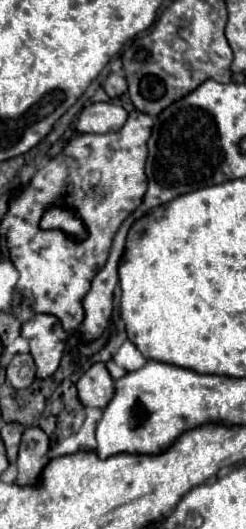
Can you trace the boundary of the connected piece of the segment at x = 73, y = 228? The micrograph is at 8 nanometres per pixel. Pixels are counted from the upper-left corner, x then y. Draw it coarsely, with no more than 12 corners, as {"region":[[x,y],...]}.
{"region":[[51,207],[41,229],[61,229],[77,239],[87,235],[81,219],[63,207]]}

